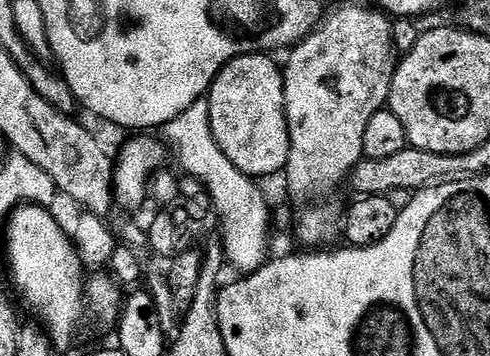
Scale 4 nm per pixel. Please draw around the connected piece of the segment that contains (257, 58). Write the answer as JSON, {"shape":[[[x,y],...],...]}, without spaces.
{"shape":[[[262,51],[244,53],[234,57],[218,73],[218,78],[210,85],[210,130],[224,155],[242,173],[255,179],[263,179],[269,173],[281,174],[288,163],[290,154],[290,132],[286,122],[286,100],[284,99],[284,73],[273,61],[273,56]]]}

